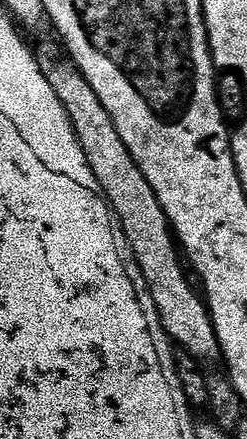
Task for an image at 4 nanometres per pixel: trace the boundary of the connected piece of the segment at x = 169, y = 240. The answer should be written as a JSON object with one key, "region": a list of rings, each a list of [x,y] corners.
{"region":[[[43,58],[42,72],[44,77],[48,77],[48,85],[52,85],[56,93],[57,106],[64,113],[68,113],[77,150],[78,147],[82,150],[82,155],[90,166],[89,174],[93,182],[100,185],[106,202],[110,204],[111,212],[116,216],[116,223],[124,236],[125,246],[126,243],[130,246],[130,251],[138,262],[138,271],[142,274],[147,289],[150,290],[151,301],[154,302],[153,310],[162,322],[166,334],[181,350],[209,365],[220,355],[216,329],[210,320],[210,308],[207,307],[205,298],[197,290],[194,292],[186,280],[187,268],[180,258],[176,236],[168,217],[156,193],[152,193],[148,177],[144,177],[136,161],[132,161],[128,145],[120,141],[120,133],[116,133],[116,125],[112,125],[112,117],[108,117],[108,109],[104,109],[104,105],[100,105],[100,97],[92,93],[92,85],[88,85],[88,81],[78,72],[73,62],[62,59]]]}

